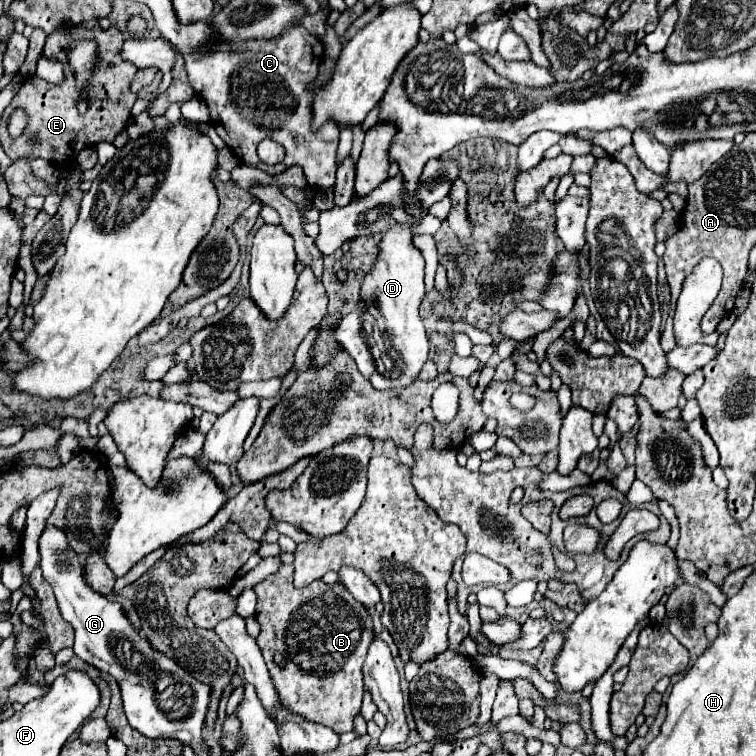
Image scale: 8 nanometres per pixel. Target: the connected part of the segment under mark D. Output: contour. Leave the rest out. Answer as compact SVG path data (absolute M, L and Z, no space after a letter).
M394 223L380 241L378 255L372 263L372 269L366 273L360 285L360 301L356 309L352 309L338 327L338 339L342 347L350 353L356 361L358 371L372 383L376 389L390 389L390 387L406 387L414 383L416 375L420 373L422 365L428 359L428 337L424 325L418 317L418 307L424 299L424 257L412 243L412 227L410 223Z

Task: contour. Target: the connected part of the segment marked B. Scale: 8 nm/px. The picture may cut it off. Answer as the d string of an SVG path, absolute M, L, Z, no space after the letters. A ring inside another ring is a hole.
M282 563L276 573L254 585L258 595L256 621L260 623L256 643L284 706L338 734L352 731L352 719L362 705L362 663L374 637L372 619L366 607L362 607L346 587L340 587L340 583L326 585L324 581L314 581L308 585L308 591L296 589L292 573L294 567ZM274 651L286 655L286 669L274 667Z

